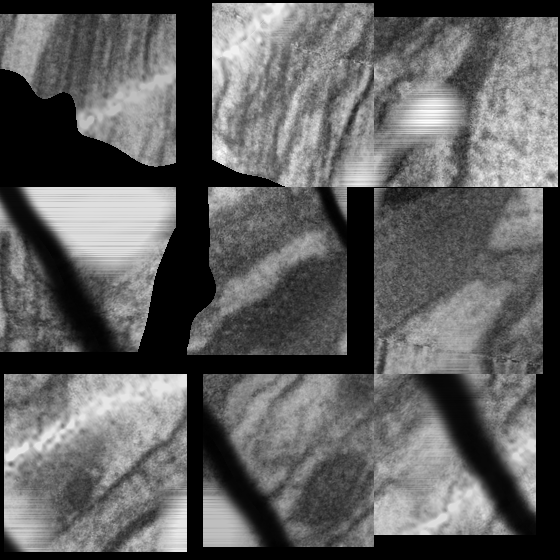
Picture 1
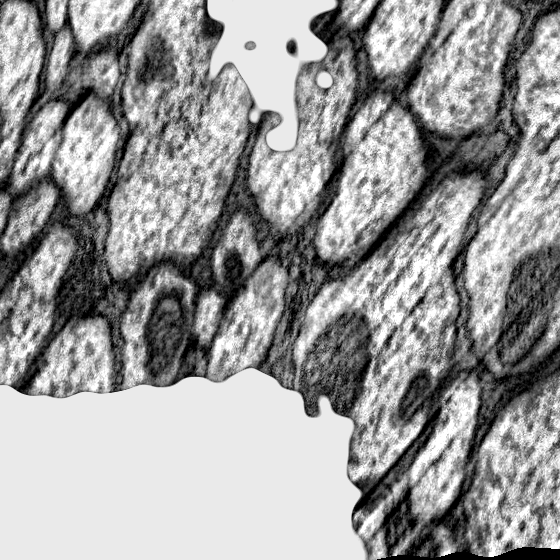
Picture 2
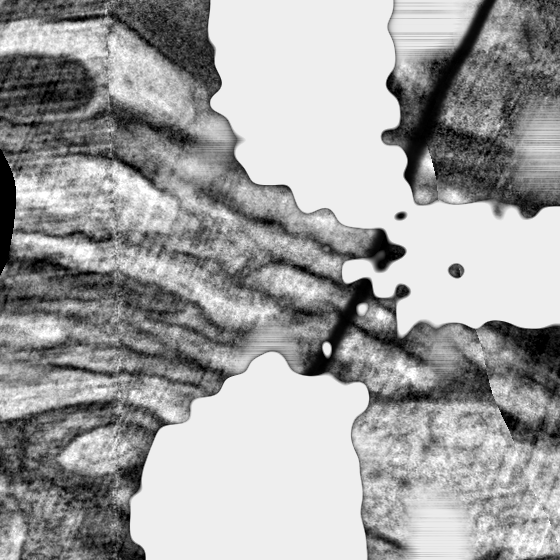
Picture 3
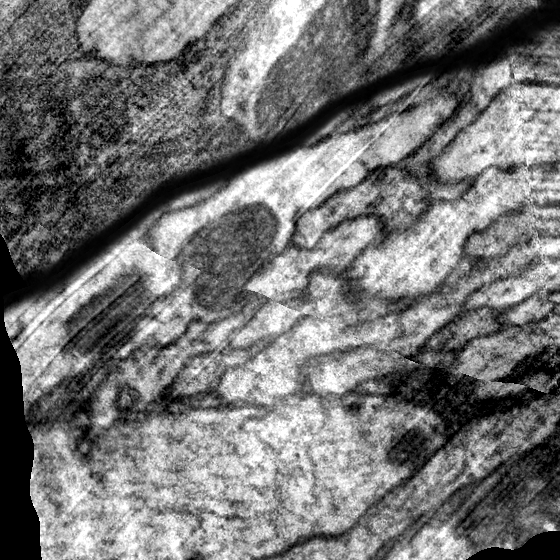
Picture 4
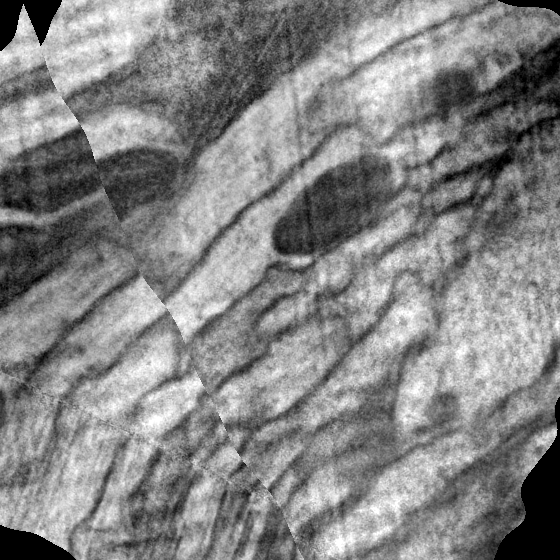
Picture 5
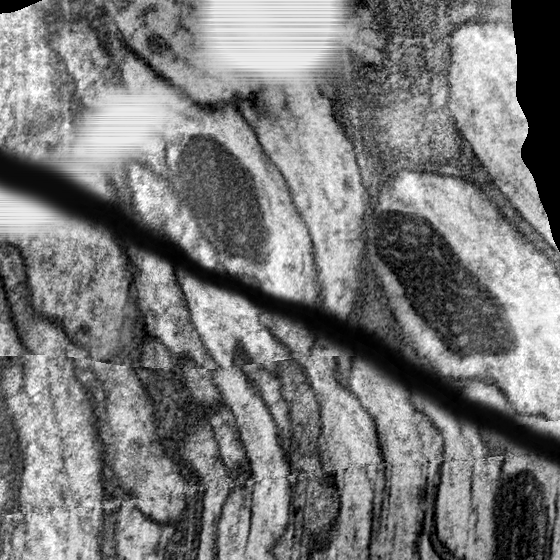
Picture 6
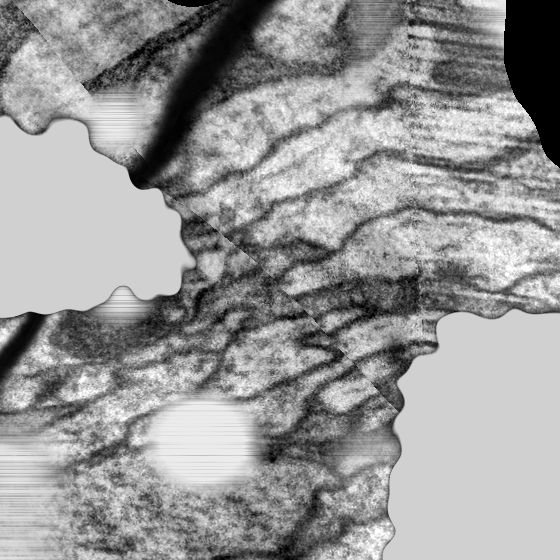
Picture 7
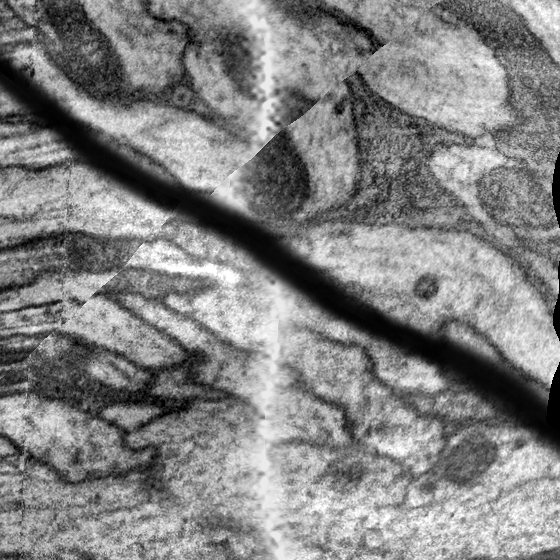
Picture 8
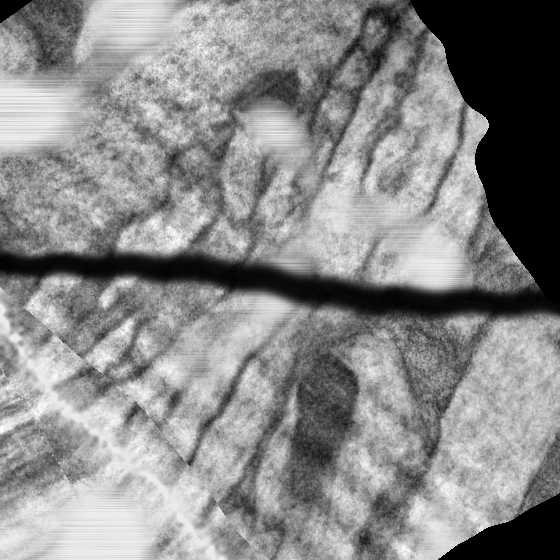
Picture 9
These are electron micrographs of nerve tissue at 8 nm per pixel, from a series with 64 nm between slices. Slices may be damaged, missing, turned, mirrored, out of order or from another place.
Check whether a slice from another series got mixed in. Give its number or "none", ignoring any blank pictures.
2

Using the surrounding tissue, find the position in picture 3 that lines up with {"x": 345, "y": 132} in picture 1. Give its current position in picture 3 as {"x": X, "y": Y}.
{"x": 50, "y": 365}

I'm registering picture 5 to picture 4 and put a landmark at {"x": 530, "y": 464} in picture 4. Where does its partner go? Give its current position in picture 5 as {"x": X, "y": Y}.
{"x": 416, "y": 530}

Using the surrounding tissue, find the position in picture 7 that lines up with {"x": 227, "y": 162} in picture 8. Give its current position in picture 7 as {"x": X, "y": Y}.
{"x": 205, "y": 141}

